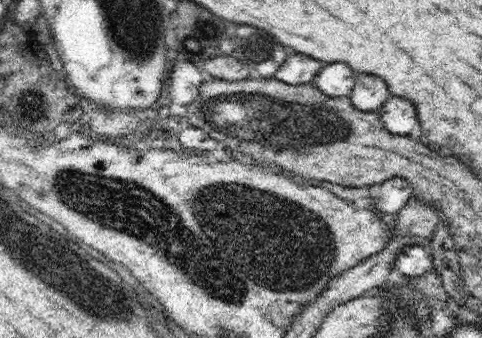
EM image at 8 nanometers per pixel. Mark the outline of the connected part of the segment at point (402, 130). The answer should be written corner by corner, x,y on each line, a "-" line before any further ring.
390,98
378,110
384,128
393,135
410,134
410,130
418,124
416,108
406,98

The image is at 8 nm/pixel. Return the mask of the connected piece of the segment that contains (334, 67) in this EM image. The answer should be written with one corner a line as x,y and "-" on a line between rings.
334,62
334,64
324,66
318,72
318,76
314,78
316,88
320,88
328,96
349,95
354,88
354,82
356,82
356,78
354,78
350,66
344,62

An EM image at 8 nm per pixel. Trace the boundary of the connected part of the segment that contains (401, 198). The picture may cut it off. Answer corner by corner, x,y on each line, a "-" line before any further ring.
394,176
374,189
375,211
379,214
397,214
412,196
410,183
405,178

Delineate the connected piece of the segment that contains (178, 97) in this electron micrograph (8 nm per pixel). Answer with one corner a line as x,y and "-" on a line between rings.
177,60
172,67
169,86
170,115
185,118
189,104
198,98
201,84
200,70
186,60

